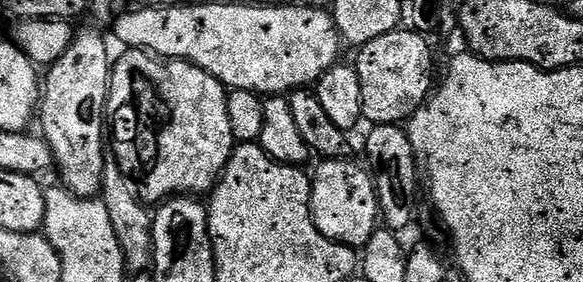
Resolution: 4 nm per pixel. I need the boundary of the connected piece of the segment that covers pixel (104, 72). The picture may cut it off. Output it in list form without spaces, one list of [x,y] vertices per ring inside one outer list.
[[[86,31],[75,38],[74,43],[68,49],[68,53],[64,53],[64,57],[60,57],[56,62],[49,64],[47,73],[44,75],[44,90],[40,95],[40,119],[42,115],[42,131],[41,134],[44,136],[50,148],[54,150],[56,158],[56,171],[62,174],[60,179],[61,186],[65,187],[66,190],[72,192],[74,195],[78,195],[82,199],[96,199],[101,196],[103,183],[106,180],[106,169],[108,166],[108,160],[106,160],[106,143],[102,140],[102,130],[107,130],[108,127],[108,108],[110,107],[110,96],[112,94],[112,83],[110,87],[110,47],[106,44],[106,39],[98,31]]]

